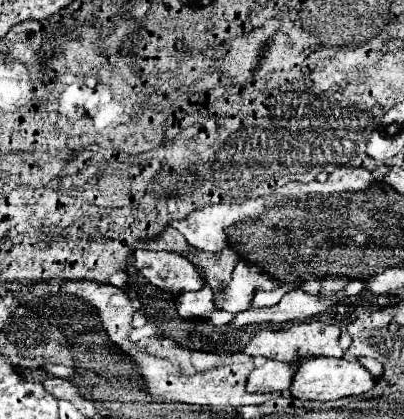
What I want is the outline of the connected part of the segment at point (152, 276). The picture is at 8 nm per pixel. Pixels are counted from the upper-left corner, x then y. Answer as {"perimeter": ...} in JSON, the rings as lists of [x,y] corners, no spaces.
{"perimeter":[[[137,249],[133,253],[135,267],[139,273],[155,287],[181,295],[185,291],[203,289],[203,279],[197,275],[195,265],[183,255],[173,255],[171,251],[147,251]]]}

